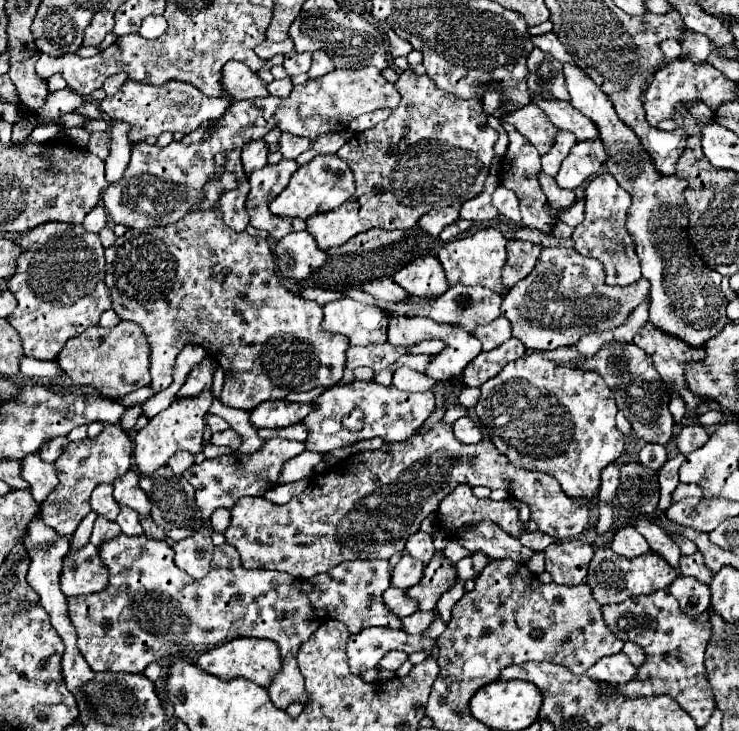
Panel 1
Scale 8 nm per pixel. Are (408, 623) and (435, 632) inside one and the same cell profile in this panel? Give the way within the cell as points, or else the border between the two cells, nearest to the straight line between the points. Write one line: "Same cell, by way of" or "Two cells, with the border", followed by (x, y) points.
Two cells, with the border (423, 635), (423, 632), (426, 632), (429, 629), (431, 622), (433, 622), (433, 620), (435, 619), (435, 613), (433, 611)

